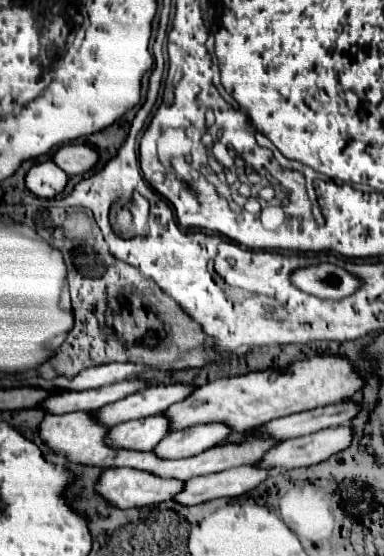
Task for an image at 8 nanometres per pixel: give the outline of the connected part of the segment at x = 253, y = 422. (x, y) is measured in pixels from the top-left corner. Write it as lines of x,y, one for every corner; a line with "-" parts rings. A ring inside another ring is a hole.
317,355
305,361
297,361
285,371
267,369
267,371
253,371
241,377
217,379
213,383
197,387
185,401
165,409
163,415
169,417
171,423
169,431
181,431
209,421
225,421
237,433
265,425
271,419
339,403
351,397
357,389
361,389
361,385
363,379
353,371
347,359
333,355
321,355
321,357

